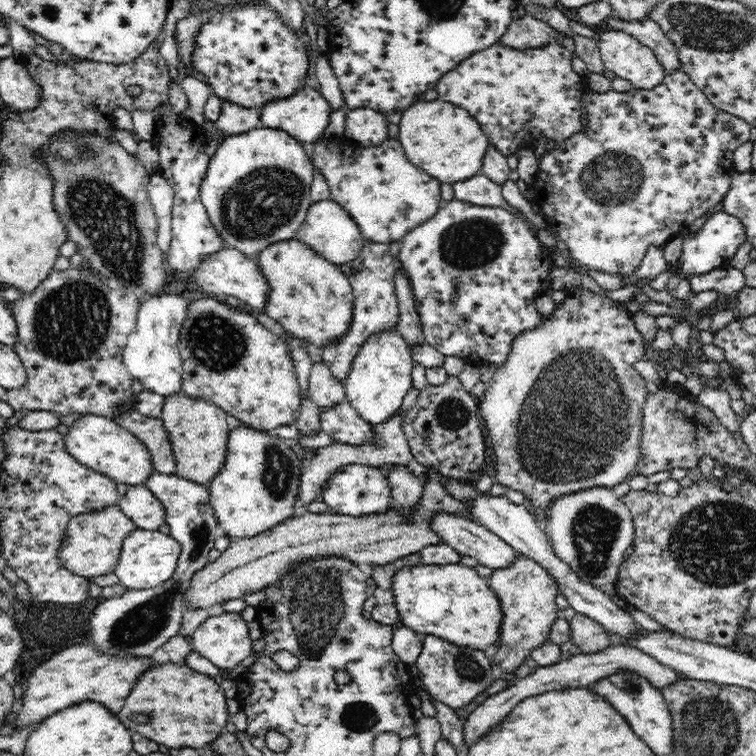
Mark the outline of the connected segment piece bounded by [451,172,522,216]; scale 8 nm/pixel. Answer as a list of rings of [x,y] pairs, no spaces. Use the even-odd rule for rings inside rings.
[[[481,172],[467,178],[465,181],[455,182],[451,185],[456,200],[478,206],[504,208],[504,210],[508,210],[508,212],[512,212],[516,216],[522,214],[504,199],[502,187]]]

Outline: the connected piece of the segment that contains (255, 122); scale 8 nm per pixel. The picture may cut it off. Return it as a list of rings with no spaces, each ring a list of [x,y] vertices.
[[[230,102],[222,104],[222,114],[215,123],[215,127],[222,136],[228,138],[242,134],[260,126],[261,110],[259,108],[243,108]]]

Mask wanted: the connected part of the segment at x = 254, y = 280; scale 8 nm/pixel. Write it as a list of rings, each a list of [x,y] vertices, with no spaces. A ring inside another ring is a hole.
[[[226,248],[224,250],[209,254],[204,260],[193,270],[193,281],[202,292],[208,294],[219,295],[221,298],[228,295],[239,298],[245,304],[250,304],[254,308],[264,310],[265,304],[269,300],[269,282],[266,280],[261,269],[246,255],[234,248]]]

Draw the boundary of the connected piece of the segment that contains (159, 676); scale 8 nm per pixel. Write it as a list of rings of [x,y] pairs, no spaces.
[[[161,659],[138,677],[137,684],[130,692],[130,698],[126,698],[120,714],[116,715],[118,719],[122,718],[122,722],[126,722],[126,726],[130,726],[130,730],[136,730],[144,738],[150,738],[168,748],[192,747],[202,750],[225,732],[231,714],[228,713],[227,698],[218,680],[196,672],[186,664]]]

